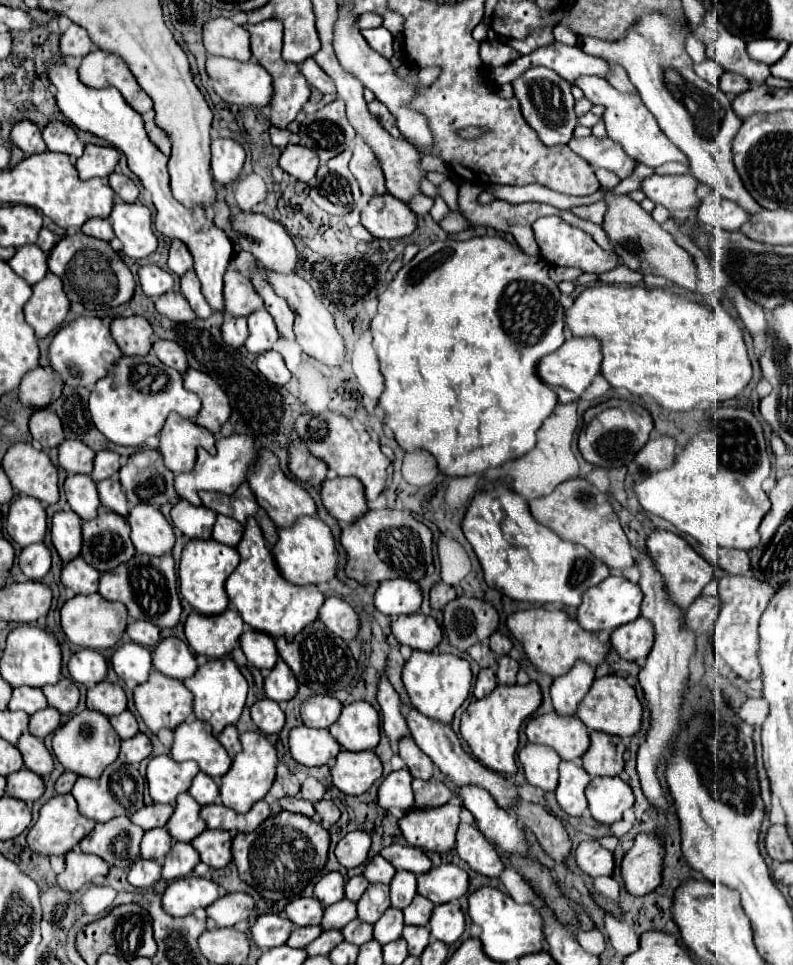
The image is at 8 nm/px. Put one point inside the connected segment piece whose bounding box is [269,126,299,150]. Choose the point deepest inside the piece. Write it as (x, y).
(280, 137)

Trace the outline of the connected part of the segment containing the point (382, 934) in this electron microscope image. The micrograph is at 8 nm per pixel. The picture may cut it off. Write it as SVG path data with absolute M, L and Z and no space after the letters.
M387 908L383 916L373 924L373 938L381 944L393 942L401 936L403 930L403 914L397 908Z

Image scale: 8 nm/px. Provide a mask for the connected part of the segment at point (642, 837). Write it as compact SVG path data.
M639 834L635 838L633 848L621 862L621 876L629 894L645 896L661 884L663 854L659 838L649 834Z

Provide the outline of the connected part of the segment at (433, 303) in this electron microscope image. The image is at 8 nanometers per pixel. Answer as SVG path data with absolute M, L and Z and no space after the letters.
M471 238L465 242L455 240L443 240L433 242L425 250L421 250L411 262L407 262L395 276L395 280L389 284L389 288L379 296L377 314L371 320L371 332L373 332L373 346L377 350L379 362L381 362L381 374L385 378L385 390L379 398L379 408L387 416L387 426L393 430L395 440L405 452L411 450L427 450L435 456L437 468L445 476L473 476L483 474L491 468L501 468L507 462L513 462L521 458L523 454L531 452L537 444L537 430L543 426L543 422L553 414L555 406L559 404L557 394L537 376L537 364L539 358L545 354L555 352L563 344L563 326L565 326L565 310L559 302L559 288L549 278L549 266L543 262L541 256L525 256L523 250L515 244L507 244L503 238Z

